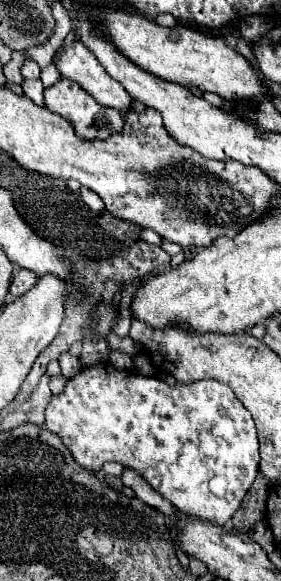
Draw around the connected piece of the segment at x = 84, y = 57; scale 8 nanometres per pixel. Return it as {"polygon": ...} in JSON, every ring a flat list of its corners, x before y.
{"polygon":[[73,42,73,46,69,46,57,58,57,68,63,78,77,82,99,104,115,108,121,112,121,116,127,116,133,110,133,98,129,92,125,92,125,88,121,88,121,84,105,72,93,52,87,50,81,42]]}

